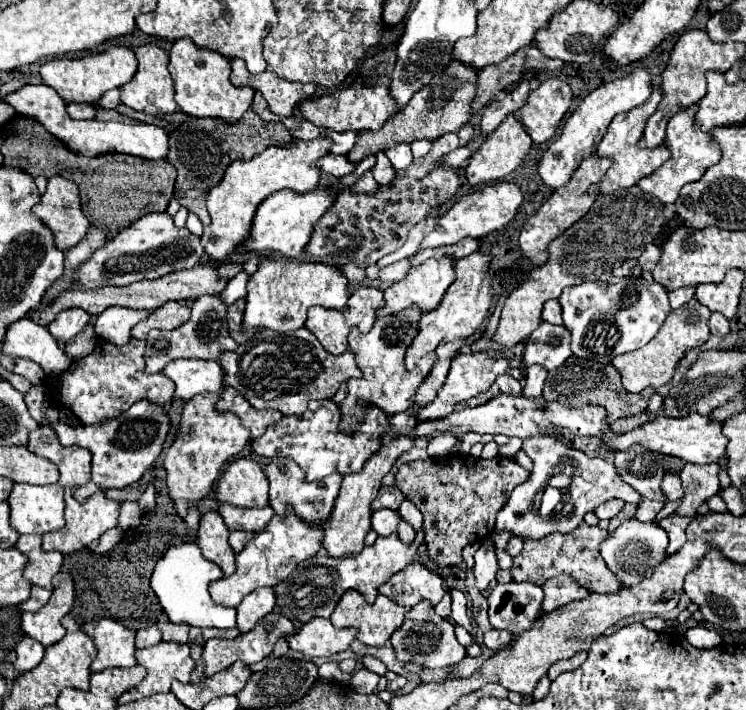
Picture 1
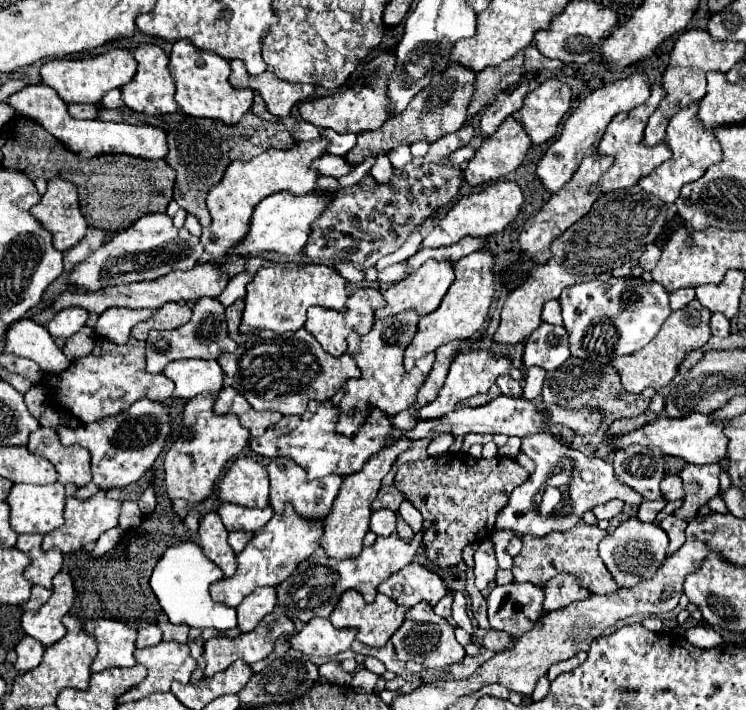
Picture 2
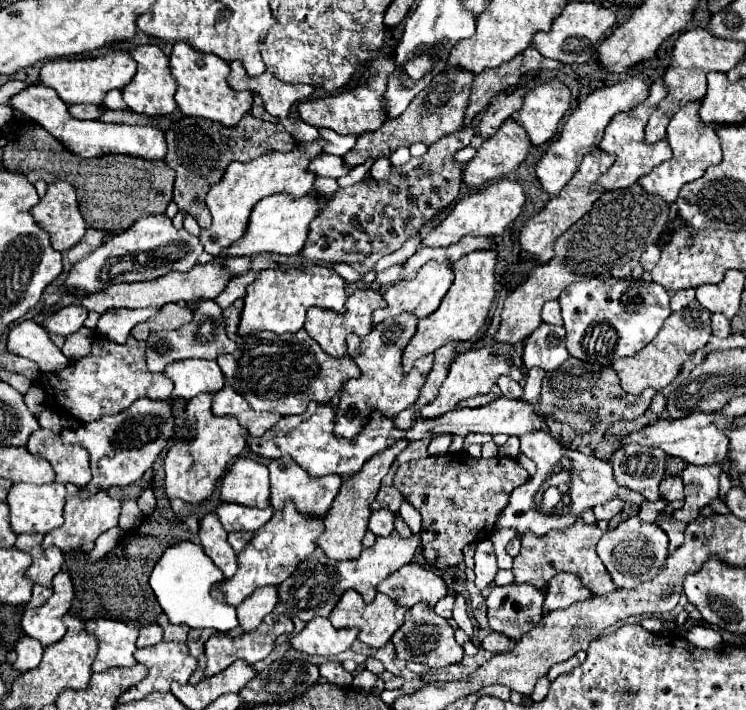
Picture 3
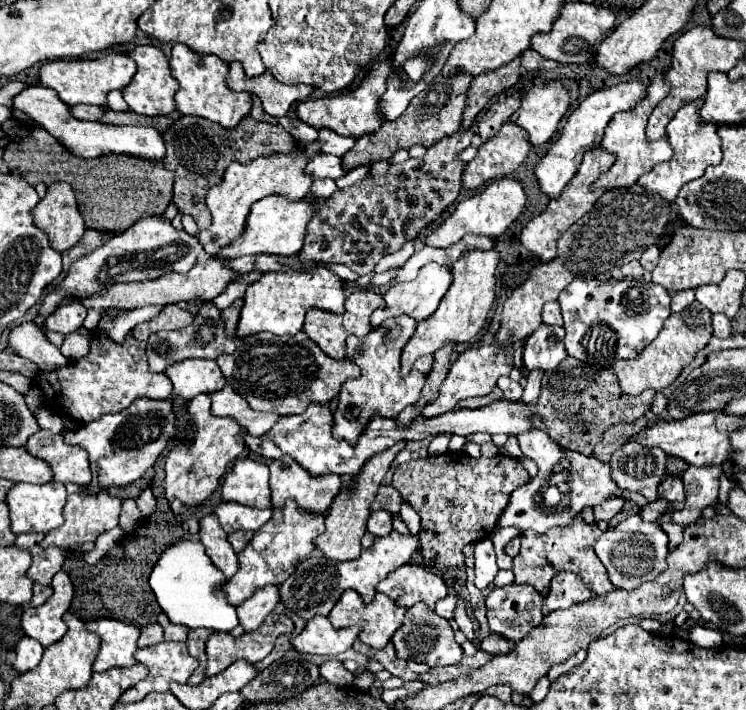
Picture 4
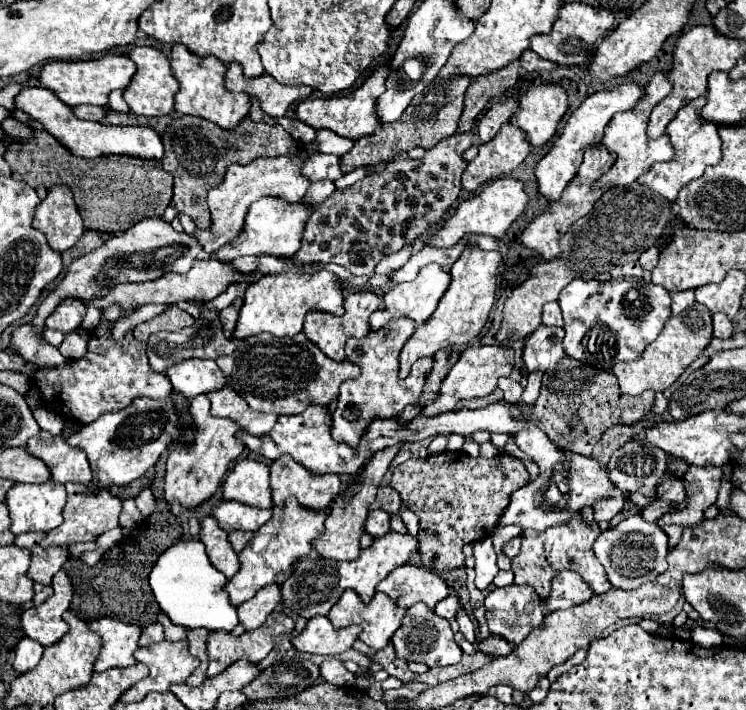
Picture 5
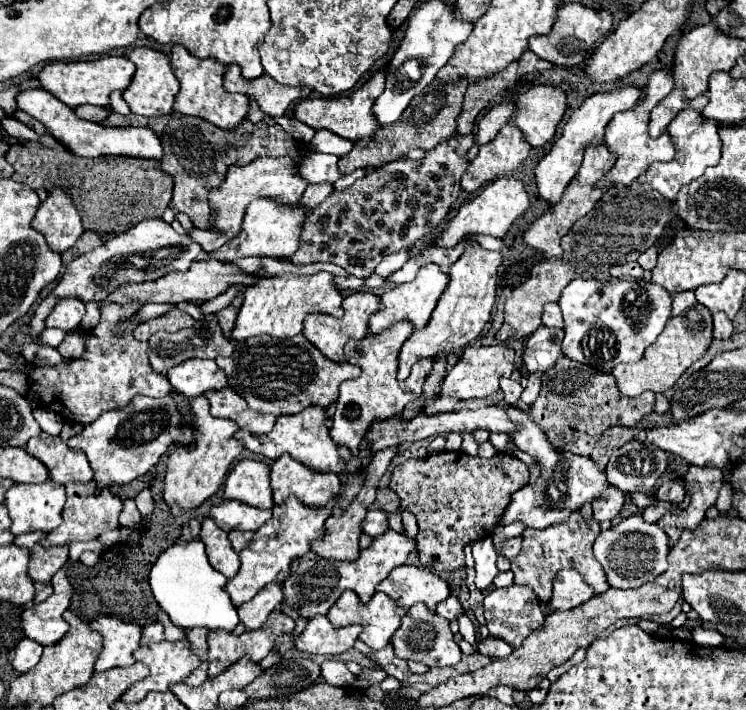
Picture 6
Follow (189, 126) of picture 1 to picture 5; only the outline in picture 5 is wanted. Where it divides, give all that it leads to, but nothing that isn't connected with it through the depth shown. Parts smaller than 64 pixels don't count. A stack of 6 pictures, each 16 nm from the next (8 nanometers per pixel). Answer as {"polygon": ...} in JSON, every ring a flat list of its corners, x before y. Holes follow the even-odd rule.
{"polygon":[[180,116,170,122,170,126,162,134,166,154,162,158,162,166,174,174,174,198,178,212,188,214,198,228,210,226,210,210,206,208,206,190,220,184,226,168,232,162,244,164,246,160,254,160,256,156,278,156,278,154,296,154,296,140,280,126,254,122,246,116,236,128,224,130,218,124,212,124,204,118,196,116]]}

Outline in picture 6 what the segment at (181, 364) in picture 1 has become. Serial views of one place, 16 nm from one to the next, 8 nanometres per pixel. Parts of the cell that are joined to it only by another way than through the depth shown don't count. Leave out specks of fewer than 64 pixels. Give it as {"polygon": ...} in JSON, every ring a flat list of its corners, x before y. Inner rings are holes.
{"polygon":[[196,358,172,366,172,370,168,370,168,380,172,388,184,394,186,398,194,398,210,390,220,390,228,384,224,372,220,372,214,360,196,360]]}

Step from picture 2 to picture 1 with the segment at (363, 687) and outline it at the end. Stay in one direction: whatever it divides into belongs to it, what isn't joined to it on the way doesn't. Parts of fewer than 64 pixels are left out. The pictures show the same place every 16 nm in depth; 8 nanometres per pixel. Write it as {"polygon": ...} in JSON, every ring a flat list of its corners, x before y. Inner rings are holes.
{"polygon":[[360,668,360,670,352,672,350,686,352,686,352,690,356,690,360,694,372,694,378,686,378,674,370,672,368,668]]}

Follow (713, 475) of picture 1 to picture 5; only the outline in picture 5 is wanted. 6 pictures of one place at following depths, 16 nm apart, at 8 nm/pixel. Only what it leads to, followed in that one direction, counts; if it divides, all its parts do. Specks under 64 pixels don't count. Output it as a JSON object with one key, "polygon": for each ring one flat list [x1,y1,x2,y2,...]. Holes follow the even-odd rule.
{"polygon":[[690,466,684,474,684,488,688,504,676,514,666,514,666,524,692,526,702,520,702,512,712,506,718,498,722,470,718,466]]}

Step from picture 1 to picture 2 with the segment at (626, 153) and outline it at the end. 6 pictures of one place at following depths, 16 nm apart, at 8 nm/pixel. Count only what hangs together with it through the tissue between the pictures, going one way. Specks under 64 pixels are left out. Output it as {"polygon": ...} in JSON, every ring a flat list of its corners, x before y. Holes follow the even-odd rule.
{"polygon":[[654,84,652,86,652,94,650,98,632,108,632,112,624,112,624,114,616,114,612,118,612,124,608,124,606,128,606,134,602,138,602,142,598,144,598,152,604,156,612,156,614,158,614,164,608,168,608,172,600,178,600,182,594,186,596,190,600,190,602,194,608,194,608,192,614,192,614,190,622,190,622,188,630,188,634,186,642,176,648,176,652,170,656,170,662,162,666,162,672,154,670,154,670,148,666,146,666,142,654,146,654,148,646,148,640,144,642,136,644,136,644,126,646,126,646,120,650,118,650,114,654,112,654,108,660,104,660,100,664,98,664,90,662,90,662,84]]}

